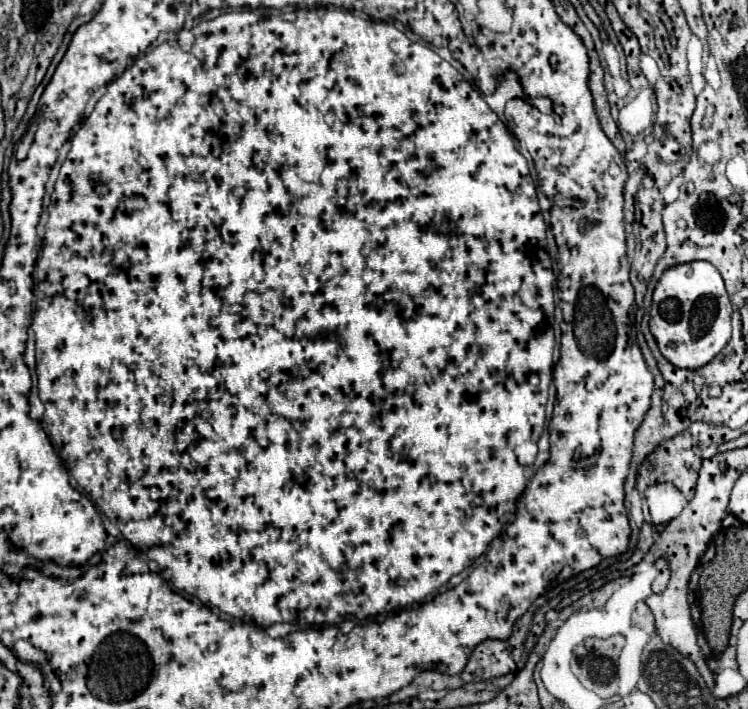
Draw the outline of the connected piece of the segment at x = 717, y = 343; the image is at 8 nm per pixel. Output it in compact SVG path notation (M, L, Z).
M710 262L678 264L662 274L654 288L650 332L662 356L686 370L706 366L730 340L732 304L720 272Z

